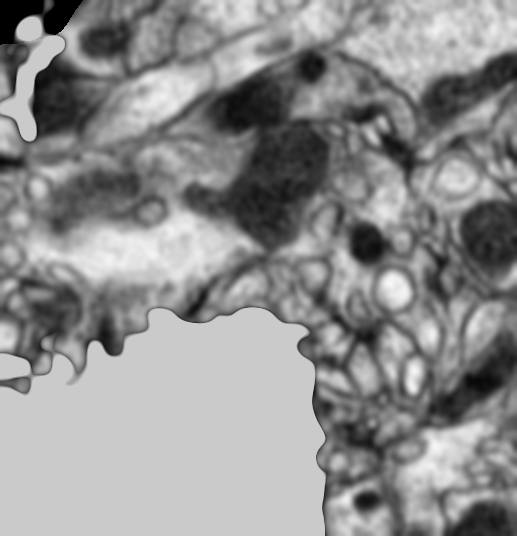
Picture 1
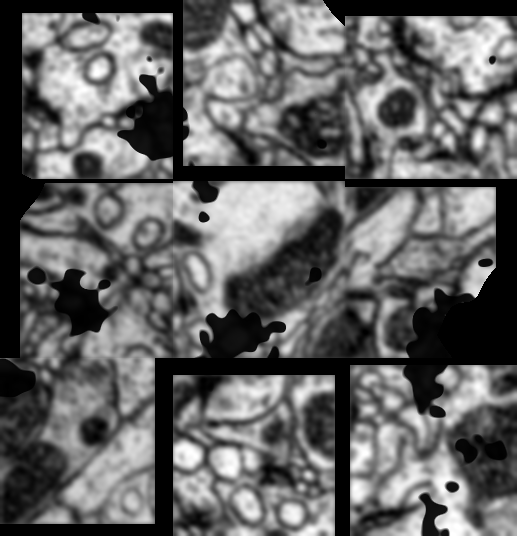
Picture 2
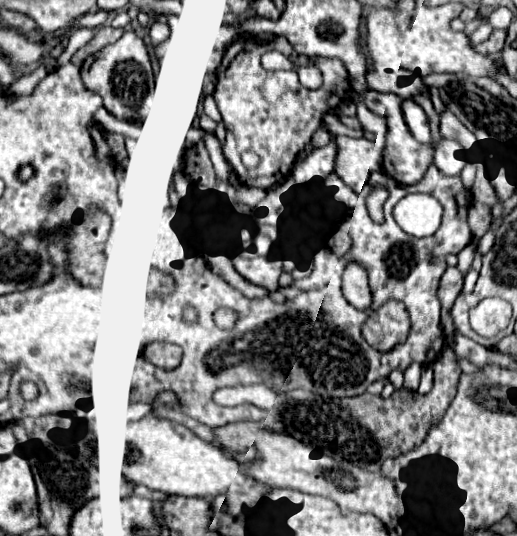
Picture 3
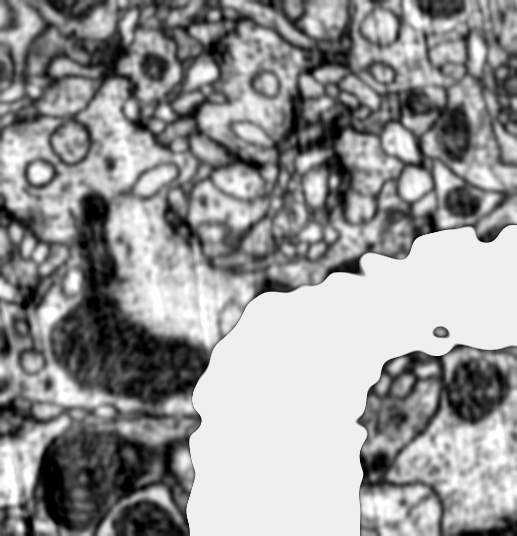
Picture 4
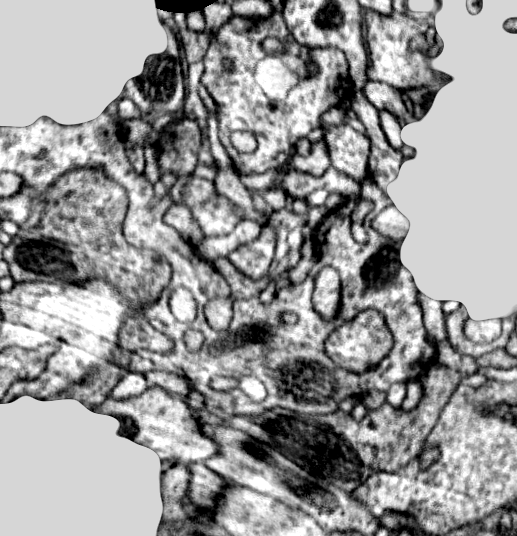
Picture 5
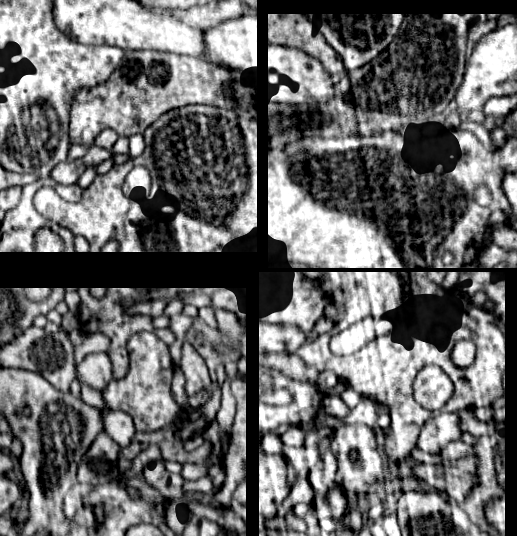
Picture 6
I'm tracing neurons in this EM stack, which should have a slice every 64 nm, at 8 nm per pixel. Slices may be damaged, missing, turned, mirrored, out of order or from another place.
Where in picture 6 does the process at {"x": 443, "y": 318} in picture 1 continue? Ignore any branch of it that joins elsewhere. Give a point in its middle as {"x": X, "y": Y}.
{"x": 96, "y": 342}

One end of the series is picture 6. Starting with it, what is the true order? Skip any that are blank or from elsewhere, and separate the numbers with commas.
6, 4, 2, 1, 3, 5

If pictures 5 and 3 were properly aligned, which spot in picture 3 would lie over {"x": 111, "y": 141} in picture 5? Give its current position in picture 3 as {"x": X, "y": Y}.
{"x": 89, "y": 147}

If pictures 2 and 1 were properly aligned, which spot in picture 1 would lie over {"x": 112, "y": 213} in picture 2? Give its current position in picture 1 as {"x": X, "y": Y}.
{"x": 416, "y": 491}

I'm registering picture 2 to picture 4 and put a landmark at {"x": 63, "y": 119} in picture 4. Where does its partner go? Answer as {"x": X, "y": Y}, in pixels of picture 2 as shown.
{"x": 62, "y": 33}

